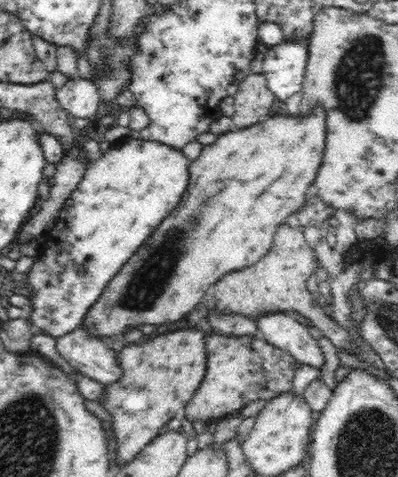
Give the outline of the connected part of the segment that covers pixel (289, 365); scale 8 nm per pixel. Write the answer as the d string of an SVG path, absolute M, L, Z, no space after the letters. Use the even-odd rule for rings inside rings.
M214 332L214 336L206 340L205 348L208 355L206 373L185 407L185 418L191 422L218 422L232 412L241 411L252 400L269 400L292 388L296 372L293 357L264 338L258 340Z

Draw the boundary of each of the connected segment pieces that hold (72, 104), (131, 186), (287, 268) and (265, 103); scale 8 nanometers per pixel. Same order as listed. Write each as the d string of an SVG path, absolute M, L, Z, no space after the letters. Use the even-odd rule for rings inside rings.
M80 76L68 79L62 88L58 88L56 99L64 109L68 110L72 119L89 118L92 120L101 103L97 83L94 83L92 78L85 79Z
M125 138L123 142L112 145L103 154L93 156L87 163L86 172L71 192L68 200L57 216L53 228L48 231L56 246L46 248L46 268L42 268L42 258L35 260L28 272L28 288L32 300L30 322L38 330L50 334L54 339L67 335L84 320L88 309L96 304L112 278L120 272L128 258L150 238L154 228L170 215L178 206L189 183L189 164L191 162L182 152L165 144L151 140Z
M286 223L276 232L273 246L264 260L252 268L244 268L244 272L236 272L236 276L228 276L224 284L216 284L214 288L214 308L222 315L241 315L256 319L261 315L274 314L274 312L299 312L311 320L313 326L322 330L332 344L338 349L345 349L352 355L355 340L350 331L335 323L330 315L326 315L323 304L314 301L310 294L310 278L318 270L318 262L306 243L304 232L298 232Z
M250 74L240 83L234 95L235 113L231 117L238 128L248 128L270 117L270 107L275 96L267 88L267 80L261 74Z

